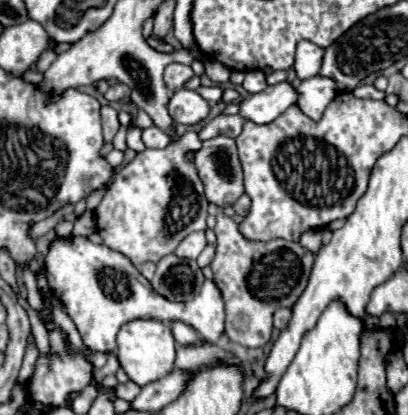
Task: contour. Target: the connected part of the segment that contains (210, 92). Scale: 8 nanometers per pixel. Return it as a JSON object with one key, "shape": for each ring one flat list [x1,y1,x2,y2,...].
{"shape":[[200,86,197,89,198,93,211,103,219,102,223,95,223,89,218,86,204,87]]}

